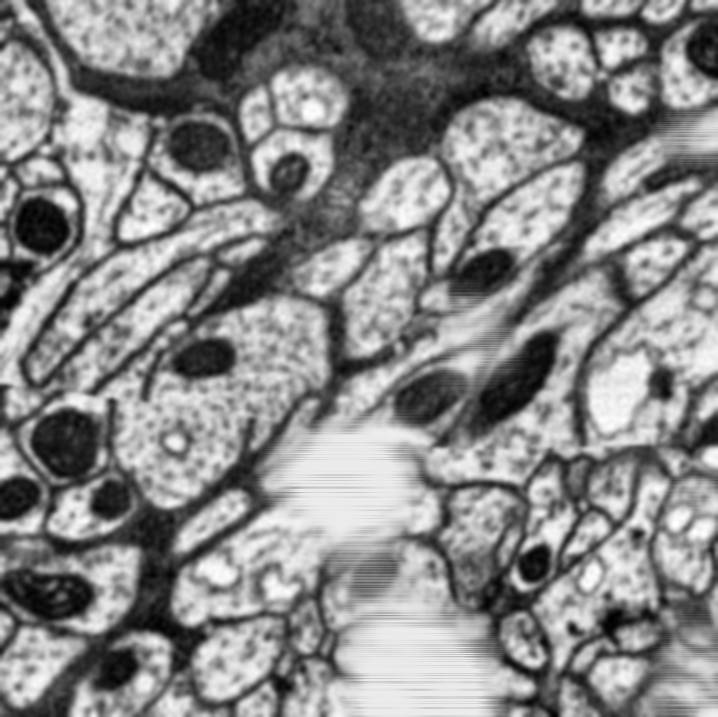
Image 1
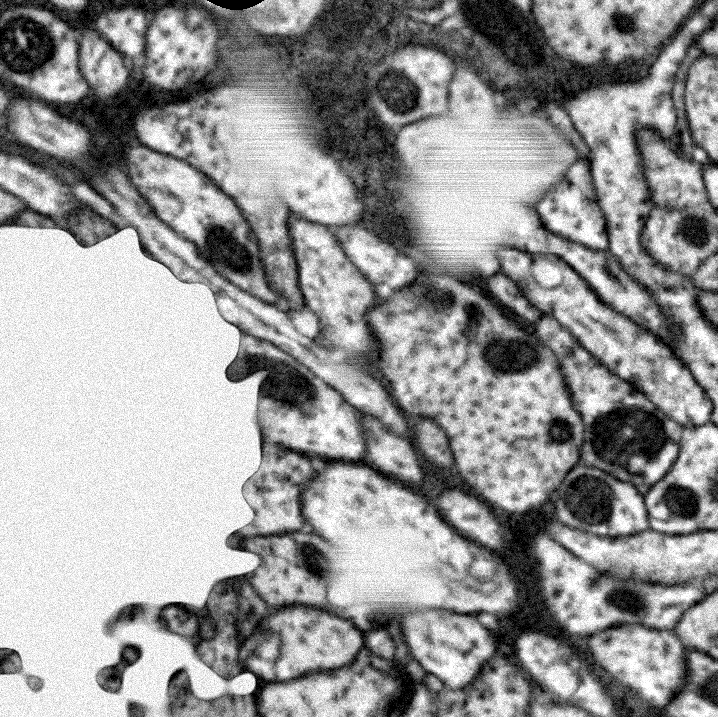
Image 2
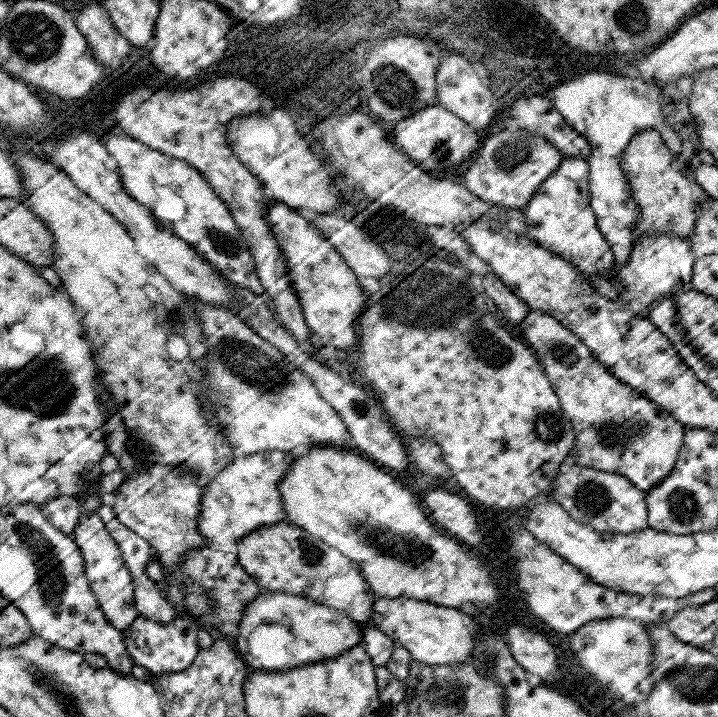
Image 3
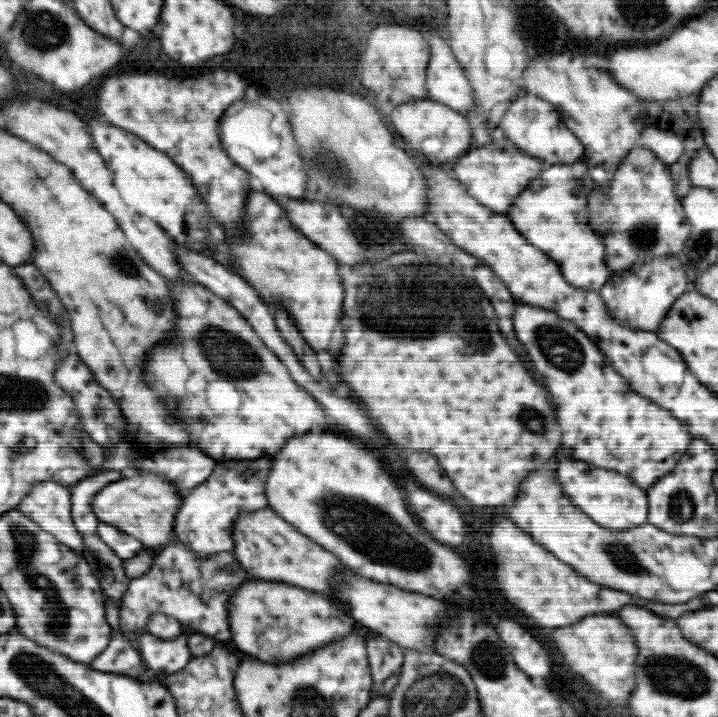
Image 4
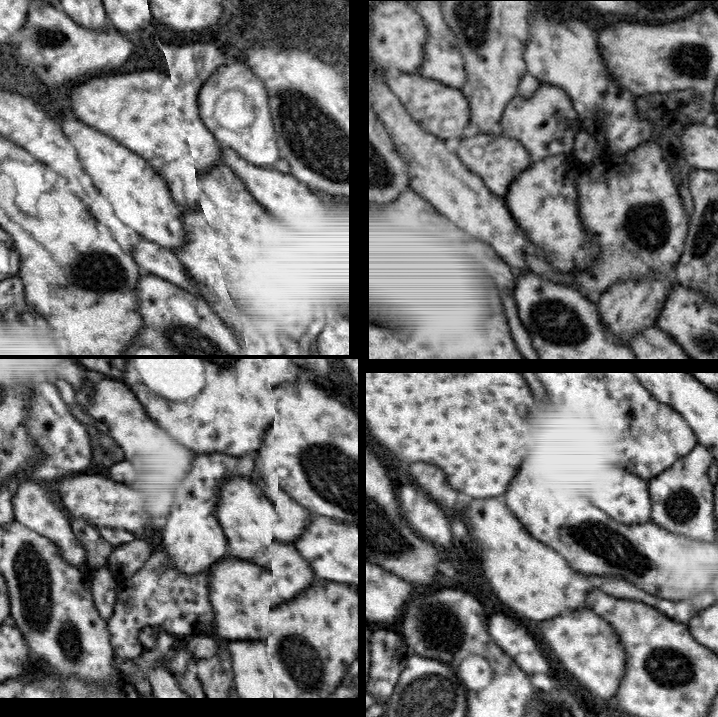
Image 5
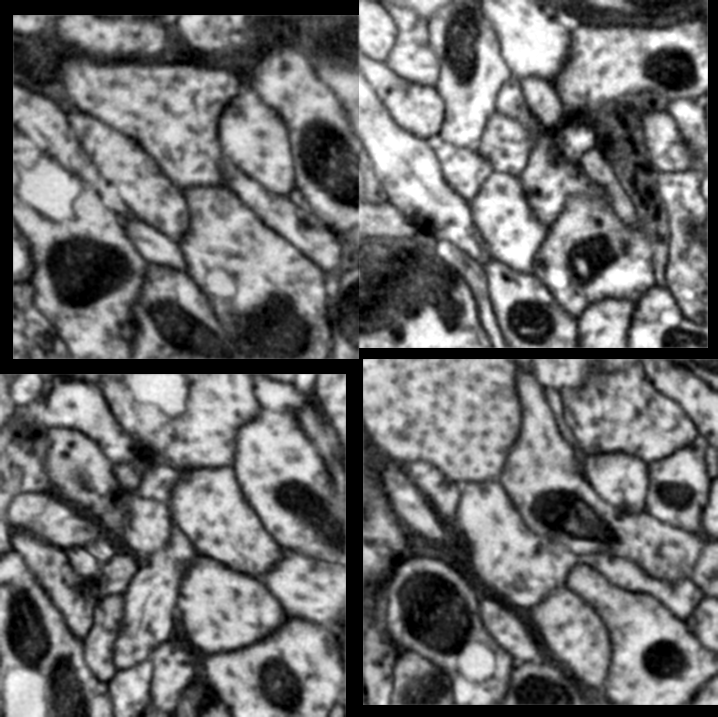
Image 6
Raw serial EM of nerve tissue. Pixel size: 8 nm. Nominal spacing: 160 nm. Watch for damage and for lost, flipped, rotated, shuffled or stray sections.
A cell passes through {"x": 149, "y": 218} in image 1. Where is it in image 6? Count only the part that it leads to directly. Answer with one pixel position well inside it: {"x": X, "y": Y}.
{"x": 511, "y": 232}

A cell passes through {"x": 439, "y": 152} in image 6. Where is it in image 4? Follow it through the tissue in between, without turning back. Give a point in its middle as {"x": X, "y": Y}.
{"x": 494, "y": 174}

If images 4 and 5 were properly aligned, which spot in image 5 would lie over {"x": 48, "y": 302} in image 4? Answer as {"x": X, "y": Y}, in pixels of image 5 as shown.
{"x": 40, "y": 314}

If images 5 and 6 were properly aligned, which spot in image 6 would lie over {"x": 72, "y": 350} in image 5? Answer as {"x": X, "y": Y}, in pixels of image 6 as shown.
{"x": 92, "y": 353}

